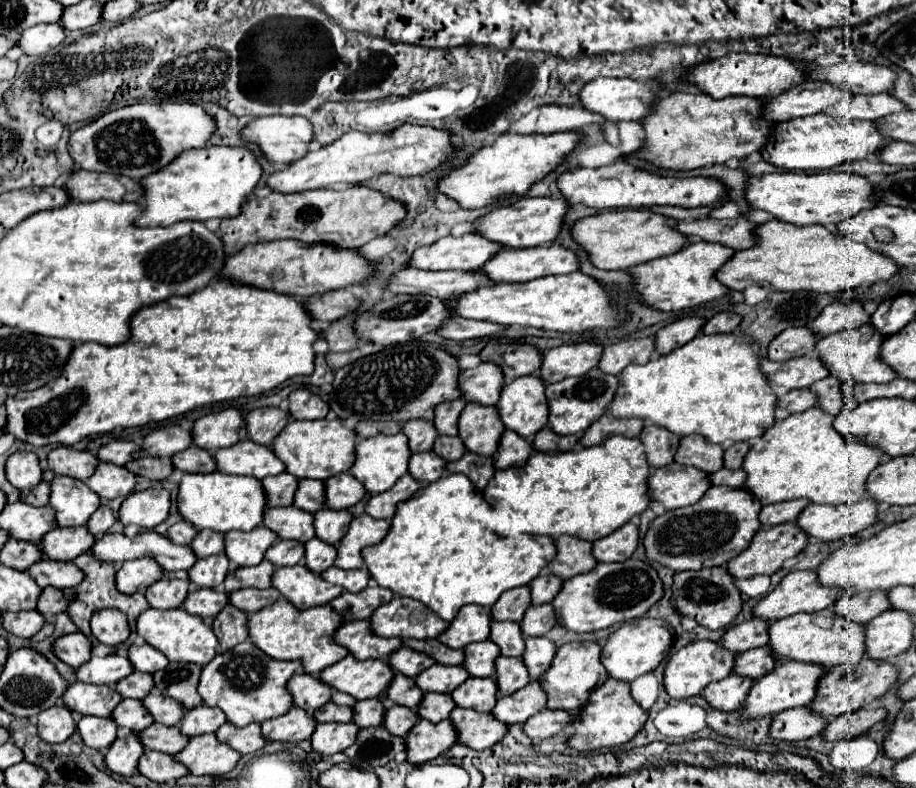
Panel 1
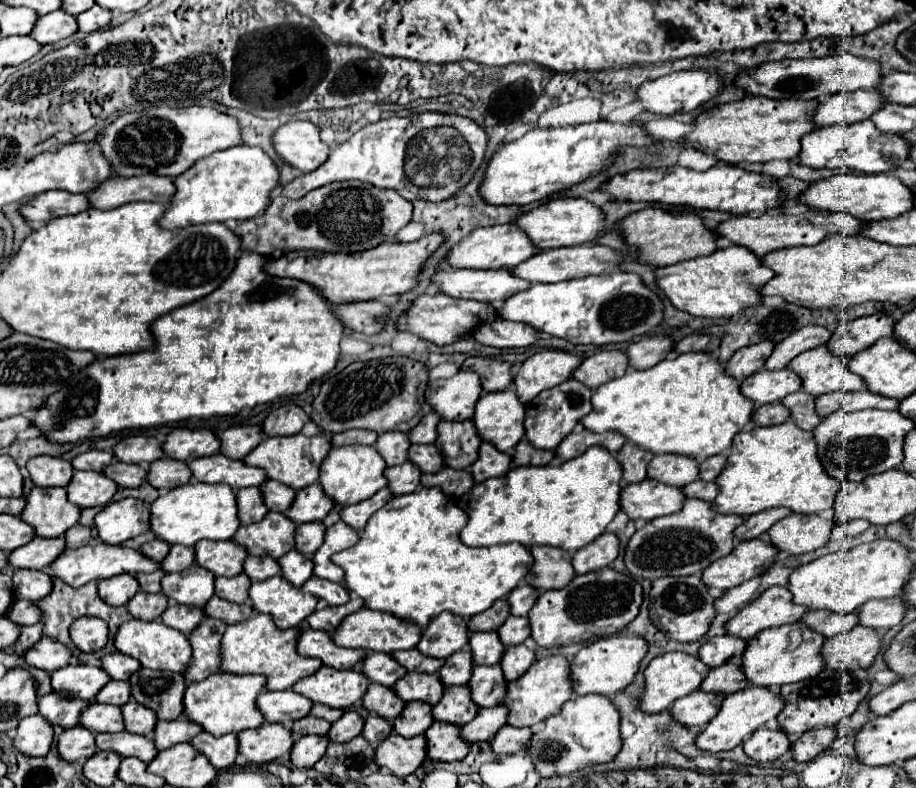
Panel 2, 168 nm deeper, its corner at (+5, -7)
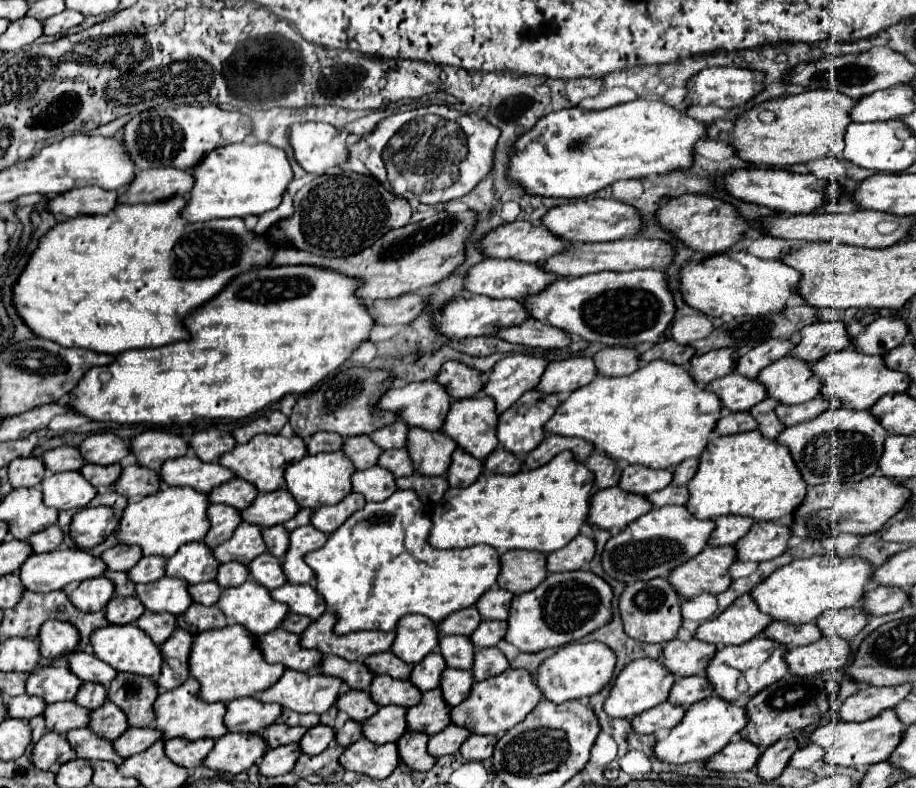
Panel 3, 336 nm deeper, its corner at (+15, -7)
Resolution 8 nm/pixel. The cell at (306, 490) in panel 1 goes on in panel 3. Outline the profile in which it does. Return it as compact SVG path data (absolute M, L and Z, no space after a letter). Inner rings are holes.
M234 478L234 480L230 480L230 482L222 484L222 486L216 486L216 488L210 492L210 502L212 502L212 504L214 504L214 502L230 504L230 506L234 506L234 508L238 508L238 510L244 510L244 508L248 508L248 506L254 502L254 498L258 496L256 490L258 490L258 488L256 488L254 484L250 484L250 482L242 480L242 478Z

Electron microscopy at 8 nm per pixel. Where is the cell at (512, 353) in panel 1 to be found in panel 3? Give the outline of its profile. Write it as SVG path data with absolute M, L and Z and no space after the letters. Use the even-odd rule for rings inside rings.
M450 360L442 366L438 378L436 378L442 386L446 386L448 394L454 400L462 400L462 398L474 398L482 392L484 382L480 378L480 370L466 366L458 360Z

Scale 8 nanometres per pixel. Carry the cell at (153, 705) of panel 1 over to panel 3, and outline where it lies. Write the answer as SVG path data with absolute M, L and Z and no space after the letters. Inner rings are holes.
M106 700L104 706L92 710L92 714L90 714L90 728L94 732L98 732L98 736L114 742L126 732L128 718L116 704Z

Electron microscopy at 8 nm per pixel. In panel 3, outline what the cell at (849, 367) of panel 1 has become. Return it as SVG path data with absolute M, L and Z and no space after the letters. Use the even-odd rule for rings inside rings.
M790 354L764 368L758 380L764 382L768 394L782 404L800 404L822 392L822 382L810 370L810 364Z

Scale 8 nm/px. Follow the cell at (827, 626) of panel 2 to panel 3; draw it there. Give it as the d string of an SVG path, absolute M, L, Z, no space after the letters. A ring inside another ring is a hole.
M774 620L766 630L764 634L776 642L782 642L782 644L788 644L790 648L796 648L796 646L806 646L806 644L812 644L816 640L822 638L822 632L820 628L810 622L810 624L788 624L788 622L782 622L782 620Z

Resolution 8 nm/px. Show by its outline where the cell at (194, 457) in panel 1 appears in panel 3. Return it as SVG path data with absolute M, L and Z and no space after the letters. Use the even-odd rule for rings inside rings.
M130 464L124 468L120 480L114 484L118 494L126 498L140 498L140 496L150 496L160 490L162 480L156 470L144 468L140 464Z

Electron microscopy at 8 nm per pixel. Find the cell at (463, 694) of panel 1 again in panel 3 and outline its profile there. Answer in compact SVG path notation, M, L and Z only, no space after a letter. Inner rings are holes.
M440 688L424 692L422 702L408 708L408 730L438 734L450 724L450 710Z

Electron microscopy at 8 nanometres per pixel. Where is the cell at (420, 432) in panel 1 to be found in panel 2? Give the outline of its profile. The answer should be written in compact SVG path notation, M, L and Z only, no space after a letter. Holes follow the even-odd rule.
M384 432L378 434L378 440L374 442L374 448L384 458L386 466L396 466L406 462L406 452L410 448L410 442L404 432Z

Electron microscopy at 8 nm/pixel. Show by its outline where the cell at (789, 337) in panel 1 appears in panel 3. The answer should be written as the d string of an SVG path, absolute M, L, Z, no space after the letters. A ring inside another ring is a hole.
M720 348L720 350L712 350L708 354L696 356L690 362L690 374L696 380L696 384L706 388L712 380L734 372L736 356L738 356L736 348Z

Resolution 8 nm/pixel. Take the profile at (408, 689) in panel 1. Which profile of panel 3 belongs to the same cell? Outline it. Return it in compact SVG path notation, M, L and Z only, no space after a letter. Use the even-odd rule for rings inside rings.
M344 690L342 694L340 694L340 700L336 702L336 706L338 706L338 710L342 710L342 712L346 712L352 720L356 720L356 722L364 722L364 720L368 720L370 716L374 716L376 712L378 712L378 704L372 700L372 696L370 696L370 692L366 692L366 690Z

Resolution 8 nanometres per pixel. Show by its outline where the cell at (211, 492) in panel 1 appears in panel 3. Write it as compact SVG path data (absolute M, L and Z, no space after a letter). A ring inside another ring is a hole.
M166 486L160 492L152 496L144 496L140 500L134 500L126 506L120 528L118 528L118 538L124 544L138 544L144 552L144 556L158 554L170 558L176 554L176 550L182 544L188 542L200 542L206 538L210 530L210 520L208 520L208 494L192 490L188 486Z

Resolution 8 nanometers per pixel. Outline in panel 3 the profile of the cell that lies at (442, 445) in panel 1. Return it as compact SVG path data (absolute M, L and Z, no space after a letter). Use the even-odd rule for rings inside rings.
M406 448L386 450L386 452L380 456L378 466L388 468L394 476L412 476L412 474L414 474L412 458L410 458L410 454L408 454Z

